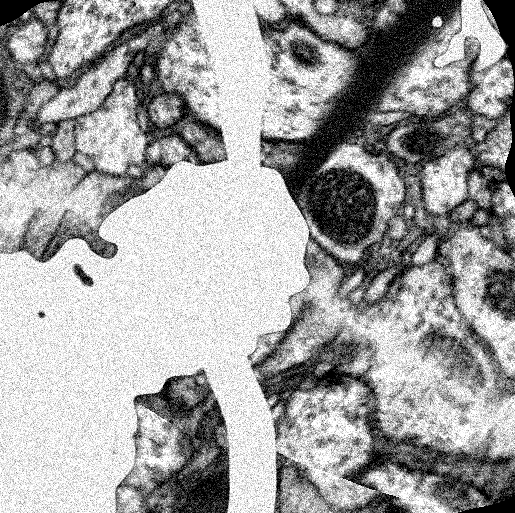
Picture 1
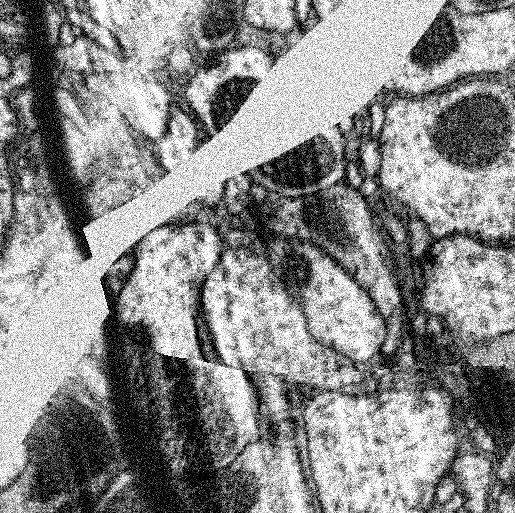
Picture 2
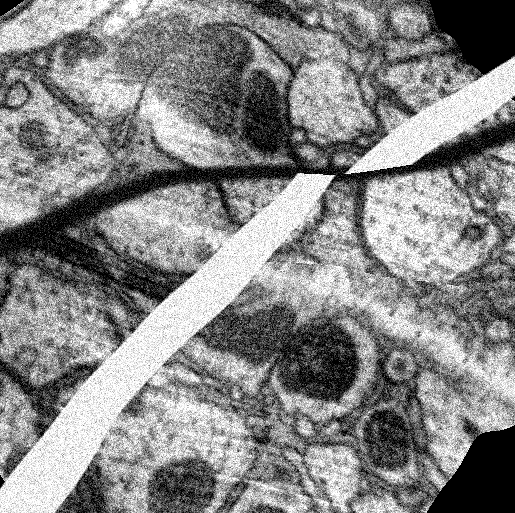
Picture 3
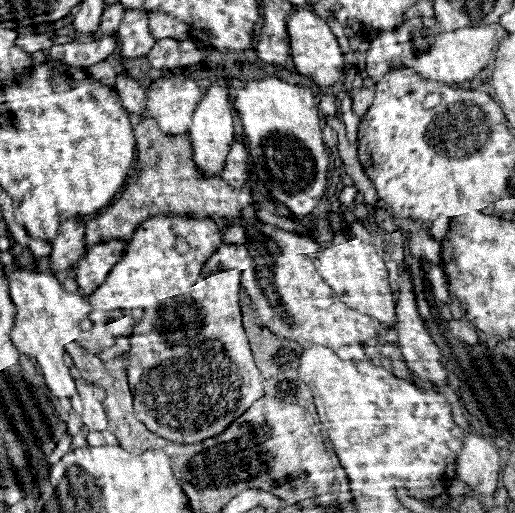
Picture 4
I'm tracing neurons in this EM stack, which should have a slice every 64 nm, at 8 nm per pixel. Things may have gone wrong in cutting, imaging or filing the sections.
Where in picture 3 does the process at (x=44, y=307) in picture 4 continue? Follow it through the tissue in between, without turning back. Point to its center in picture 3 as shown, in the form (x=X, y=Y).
(x=324, y=102)

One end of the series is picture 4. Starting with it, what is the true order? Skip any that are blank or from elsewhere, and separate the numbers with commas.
4, 1, 2, 3

